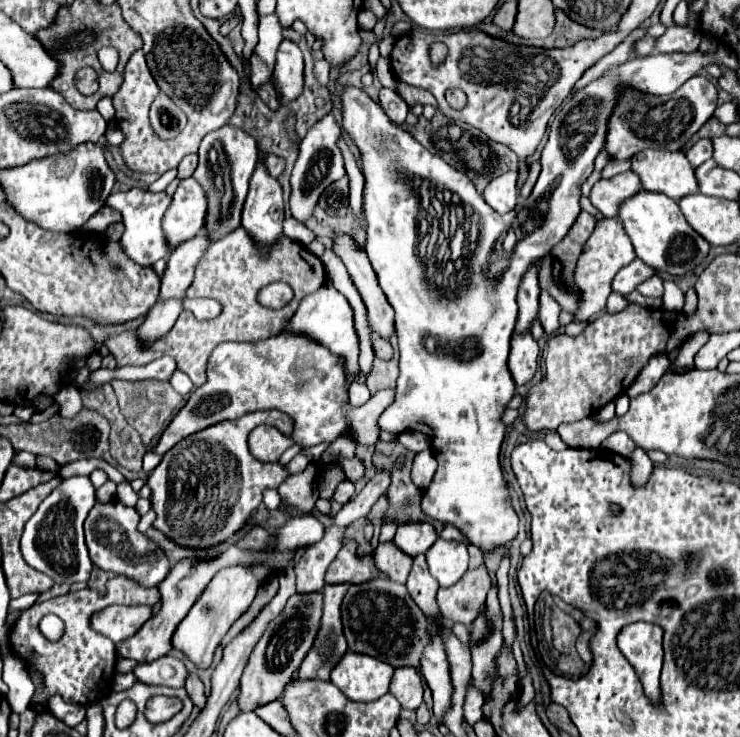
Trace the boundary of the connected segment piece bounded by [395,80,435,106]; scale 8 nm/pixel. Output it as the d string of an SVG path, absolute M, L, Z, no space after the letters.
M395 80L395 82L397 82L397 92L399 92L399 96L401 96L409 106L413 106L413 104L431 104L431 106L435 106L435 98L433 98L427 90L415 88L415 86L411 86L411 84L403 84L403 82L399 82L399 80Z

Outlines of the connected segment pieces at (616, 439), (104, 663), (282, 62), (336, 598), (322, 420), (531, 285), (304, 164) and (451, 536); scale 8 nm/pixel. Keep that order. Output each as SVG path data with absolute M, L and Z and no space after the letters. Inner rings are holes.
M625 432L611 434L607 440L603 440L601 446L607 448L607 450L611 450L611 452L615 452L615 454L621 454L621 456L629 456L635 450L633 440Z
M113 576L107 580L107 592L101 596L91 588L69 592L65 596L57 596L53 600L35 604L21 612L21 618L11 628L11 646L15 654L29 658L29 662L43 672L44 682L41 690L36 690L31 700L30 708L35 712L47 710L47 698L59 694L65 702L87 706L91 702L101 702L111 692L117 650L111 640L99 636L89 628L89 616L97 610L103 610L111 604L157 604L159 590L157 588L143 588L133 580L123 580L123 576ZM45 614L57 614L65 622L65 634L59 642L49 642L37 628L39 620Z
M283 40L277 48L275 88L279 88L281 104L297 98L303 90L303 54L291 40Z
M331 584L323 588L325 612L321 620L321 630L319 630L319 636L315 638L311 652L307 654L307 658L303 660L297 672L299 676L329 680L331 668L347 652L347 644L341 628L341 600L345 592L347 592L347 586L343 584Z
M283 332L269 340L257 342L221 342L207 364L207 382L191 392L187 404L177 412L161 434L151 452L163 456L177 442L221 420L233 420L255 410L279 410L293 420L293 432L287 436L269 425L257 426L248 437L251 456L263 462L277 462L279 456L299 444L331 444L345 432L353 430L359 446L371 446L379 438L375 420L394 400L395 390L384 389L371 396L362 406L351 406L347 400L347 382L341 356L323 348L313 338L299 332Z
M531 266L521 284L519 284L519 294L517 294L517 304L519 304L519 318L517 318L517 332L527 332L531 328L531 322L537 316L539 308L539 284L537 284L537 268Z
M327 112L323 118L319 118L311 128L309 132L305 134L305 138L301 140L301 146L299 146L299 158L295 162L295 168L293 168L293 174L291 174L291 214L293 218L297 218L299 222L305 222L313 208L317 206L317 198L319 194L335 180L343 178L345 176L345 168L337 168L337 164L341 166L343 164L343 154L337 146L337 140L341 136L341 128L333 116L333 112Z
M449 524L445 526L445 530L443 530L439 536L441 536L443 540L457 540L457 542L463 542L463 544L467 544L467 546L471 544L471 542L469 542L469 540L455 528L455 526L449 526Z

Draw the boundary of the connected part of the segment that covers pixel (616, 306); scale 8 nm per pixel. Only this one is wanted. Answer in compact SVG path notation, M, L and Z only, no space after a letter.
M611 294L609 296L609 300L607 300L607 312L619 312L619 310L623 310L625 306L627 306L629 302L625 300L625 296L619 296L619 294Z

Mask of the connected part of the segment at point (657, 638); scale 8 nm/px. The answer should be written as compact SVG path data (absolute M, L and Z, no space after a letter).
M649 622L627 624L617 636L617 646L621 654L635 668L643 684L643 692L653 704L661 704L661 688L659 688L659 672L663 660L661 638L663 630Z

